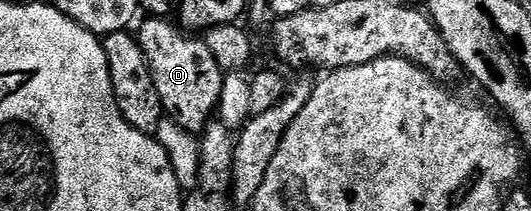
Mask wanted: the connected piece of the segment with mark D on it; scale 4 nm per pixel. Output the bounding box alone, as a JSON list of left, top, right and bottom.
[136,18,224,134]

